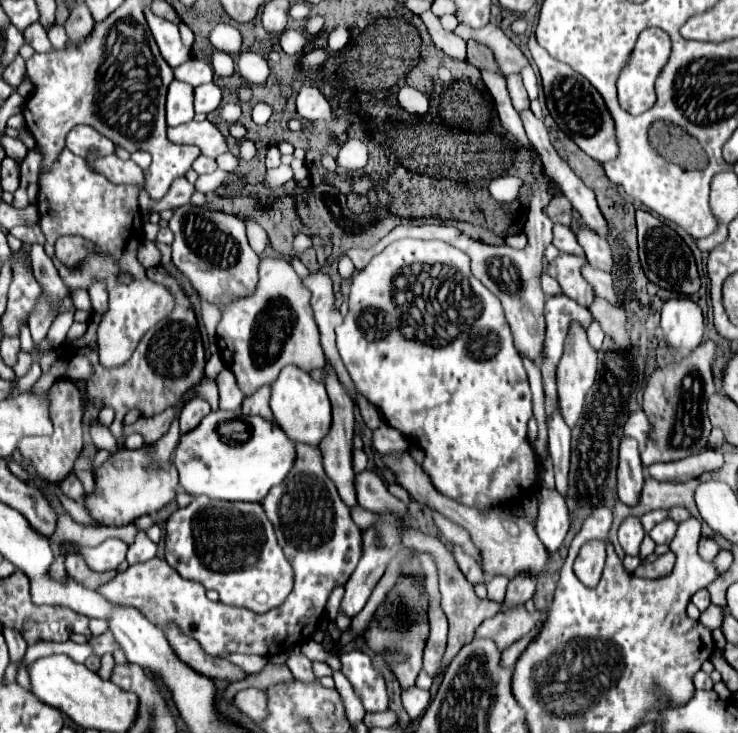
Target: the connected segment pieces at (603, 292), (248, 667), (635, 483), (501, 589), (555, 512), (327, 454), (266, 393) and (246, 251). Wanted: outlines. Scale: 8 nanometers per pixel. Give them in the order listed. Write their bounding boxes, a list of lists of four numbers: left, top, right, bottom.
[[582,261,616,303],[226,653,268,673],[618,437,644,507],[488,575,508,603],[536,489,570,553],[318,363,358,509],[242,387,272,419],[168,203,260,305]]

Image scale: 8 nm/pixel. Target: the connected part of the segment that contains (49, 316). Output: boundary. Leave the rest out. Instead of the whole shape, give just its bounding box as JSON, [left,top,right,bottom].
[28,245,70,341]

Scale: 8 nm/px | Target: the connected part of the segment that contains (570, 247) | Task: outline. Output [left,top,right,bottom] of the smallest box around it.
[554,223,584,255]

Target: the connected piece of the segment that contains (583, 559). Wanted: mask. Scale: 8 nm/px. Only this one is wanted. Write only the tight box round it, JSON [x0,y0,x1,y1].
[574,541,606,587]

